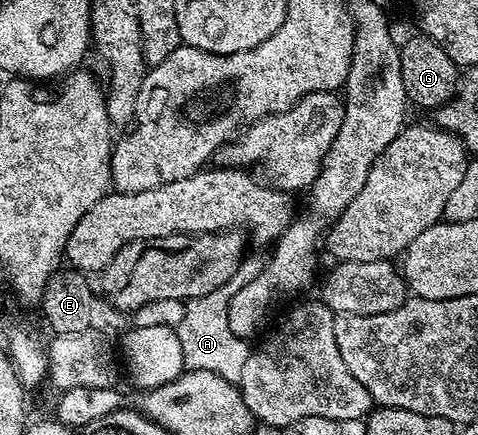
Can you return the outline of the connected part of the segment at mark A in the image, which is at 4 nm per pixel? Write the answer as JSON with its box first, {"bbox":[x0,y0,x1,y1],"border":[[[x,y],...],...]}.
{"bbox":[176,254,266,381],"border":[[[247,254],[242,257],[236,274],[232,274],[232,278],[224,282],[224,286],[216,286],[212,294],[204,294],[195,300],[185,301],[184,318],[180,318],[176,329],[183,350],[184,369],[208,370],[225,380],[241,381],[244,362],[248,362],[252,348],[247,341],[236,338],[236,334],[232,334],[232,326],[228,326],[228,306],[236,293],[244,290],[244,286],[248,286],[248,282],[252,282],[252,278],[256,278],[260,270],[266,268],[266,262],[265,255]]]}

